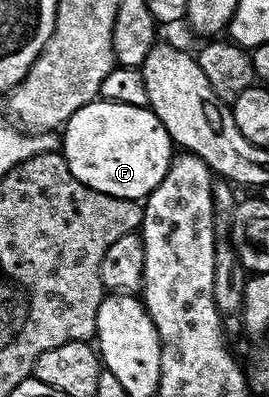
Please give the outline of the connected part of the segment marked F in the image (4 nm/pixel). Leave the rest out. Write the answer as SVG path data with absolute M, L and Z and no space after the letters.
M96 100L77 108L62 127L61 153L81 184L109 196L143 200L171 167L173 143L165 124L147 106Z

